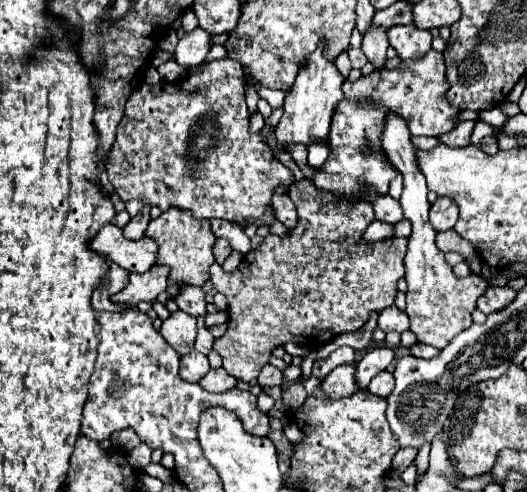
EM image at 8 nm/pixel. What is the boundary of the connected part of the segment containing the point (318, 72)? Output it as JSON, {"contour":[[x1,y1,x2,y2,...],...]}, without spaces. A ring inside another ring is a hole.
{"contour":[[320,44,318,50,310,54,306,68,300,68,290,94,284,98,284,106,282,106,284,114,274,130,278,150,286,150,290,144,310,146,314,142,328,140,332,110,336,108,336,102,340,102,340,98,344,98,344,94,342,94,344,78,338,72,338,68,324,58,322,48,324,48,324,44]]}

